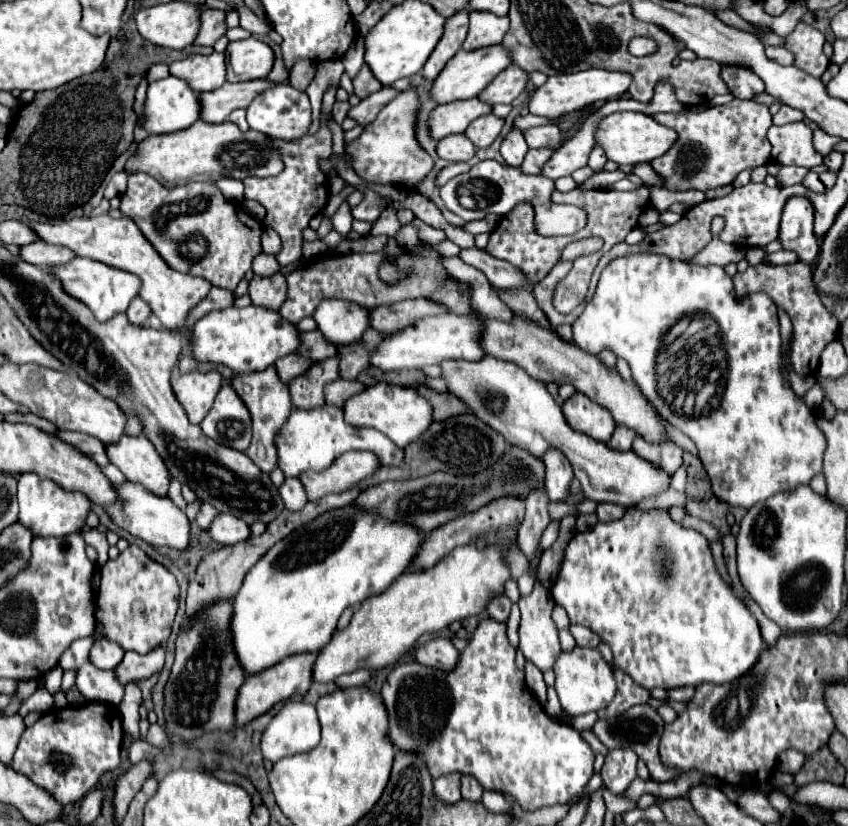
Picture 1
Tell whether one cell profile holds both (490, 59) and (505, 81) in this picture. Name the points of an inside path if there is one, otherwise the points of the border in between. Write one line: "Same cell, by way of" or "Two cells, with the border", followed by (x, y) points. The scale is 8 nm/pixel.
Two cells, with the border (478, 97), (478, 94), (502, 70), (512, 65)

